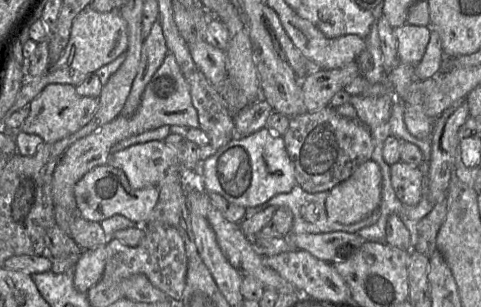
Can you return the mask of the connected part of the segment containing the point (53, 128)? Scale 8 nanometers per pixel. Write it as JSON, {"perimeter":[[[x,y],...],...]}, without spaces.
{"perimeter":[[[49,84],[29,103],[29,115],[20,126],[27,134],[36,134],[44,142],[61,140],[87,125],[99,106],[98,98],[83,97],[77,94],[70,84]]]}

